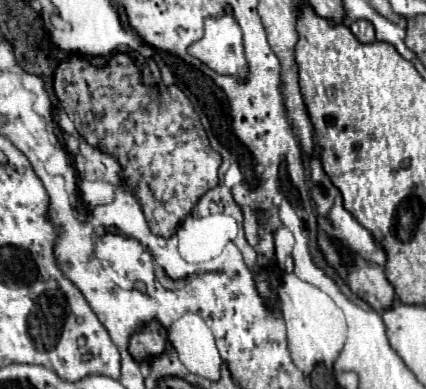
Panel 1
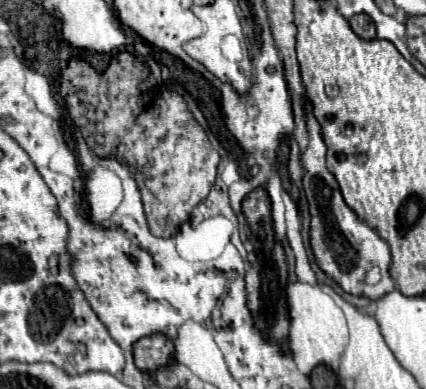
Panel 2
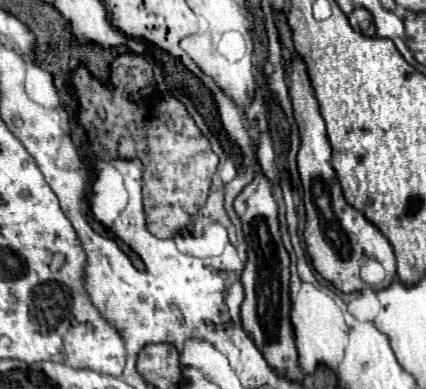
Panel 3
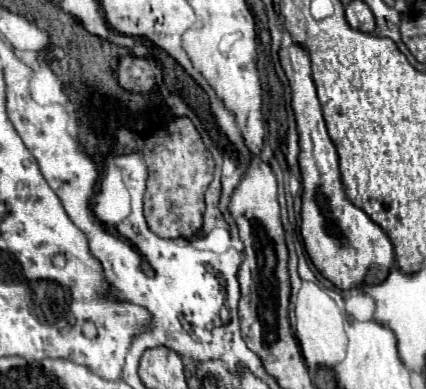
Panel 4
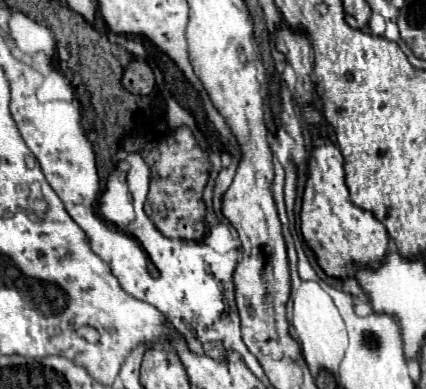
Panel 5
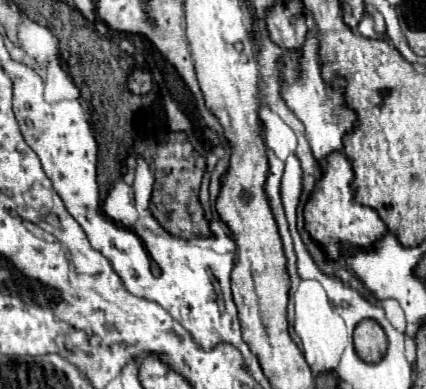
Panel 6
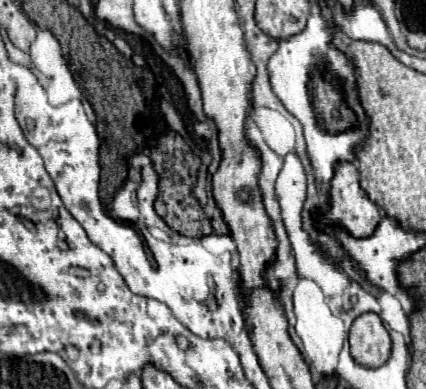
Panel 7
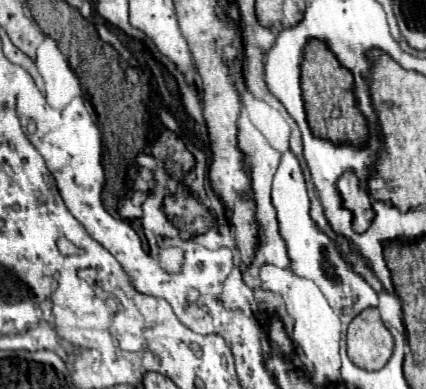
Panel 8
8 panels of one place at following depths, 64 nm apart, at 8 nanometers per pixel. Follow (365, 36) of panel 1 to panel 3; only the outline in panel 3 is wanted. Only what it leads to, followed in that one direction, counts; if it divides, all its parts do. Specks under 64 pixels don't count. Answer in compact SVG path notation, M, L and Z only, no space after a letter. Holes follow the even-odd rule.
M364 8L354 10L354 12L348 16L348 20L350 20L350 26L352 26L356 32L360 32L360 34L364 34L364 36L376 36L374 20L372 20L372 16L370 16L368 10L364 10Z

